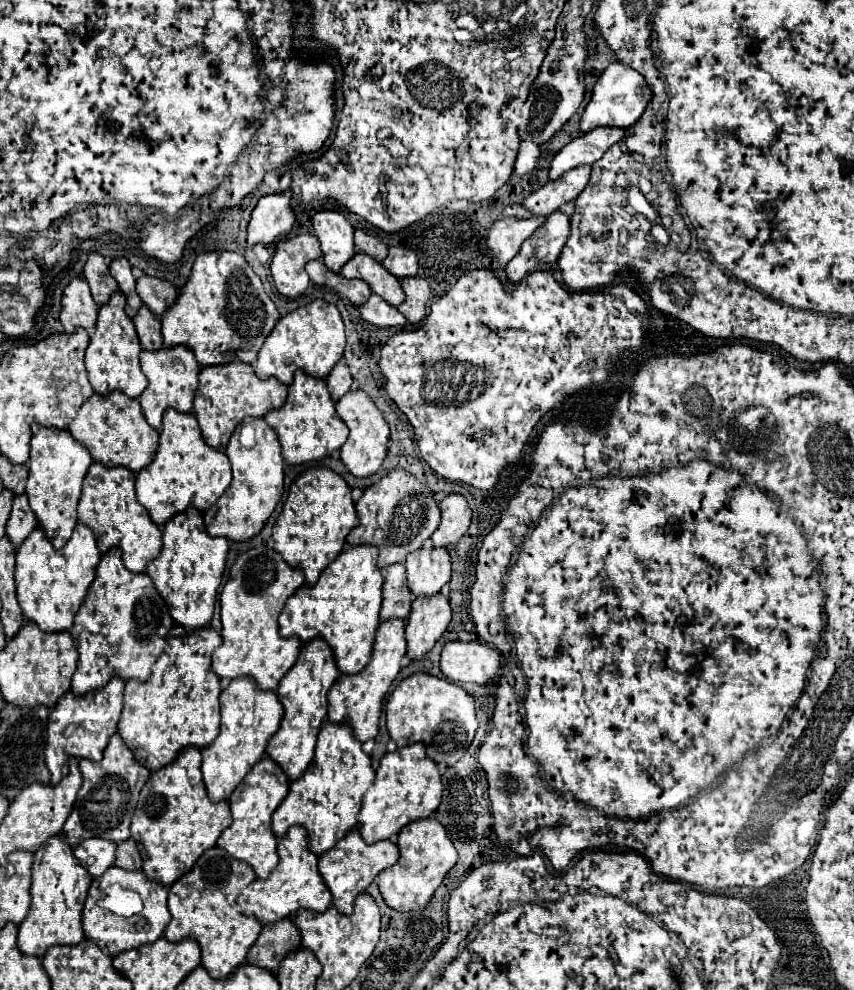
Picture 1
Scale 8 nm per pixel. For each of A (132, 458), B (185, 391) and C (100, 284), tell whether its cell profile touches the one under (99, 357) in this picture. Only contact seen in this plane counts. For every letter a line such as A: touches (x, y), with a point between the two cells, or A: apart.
A: touches (116, 389)
B: touches (143, 372)
C: touches (109, 298)

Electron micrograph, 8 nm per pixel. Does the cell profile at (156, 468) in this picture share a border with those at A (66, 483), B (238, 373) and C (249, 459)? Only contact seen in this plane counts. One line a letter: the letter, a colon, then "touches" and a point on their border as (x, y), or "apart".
A: apart
B: touches (203, 435)
C: touches (228, 484)

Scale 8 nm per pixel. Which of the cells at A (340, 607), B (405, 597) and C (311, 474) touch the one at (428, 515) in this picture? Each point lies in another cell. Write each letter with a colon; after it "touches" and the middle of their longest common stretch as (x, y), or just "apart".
A: touches (374, 545)
B: touches (393, 563)
C: touches (355, 525)

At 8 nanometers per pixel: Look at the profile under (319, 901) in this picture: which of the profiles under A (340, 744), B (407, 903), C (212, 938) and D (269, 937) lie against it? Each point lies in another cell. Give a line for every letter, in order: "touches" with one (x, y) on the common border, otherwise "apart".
A: touches (307, 837)
B: apart
C: touches (242, 910)
D: touches (278, 920)

